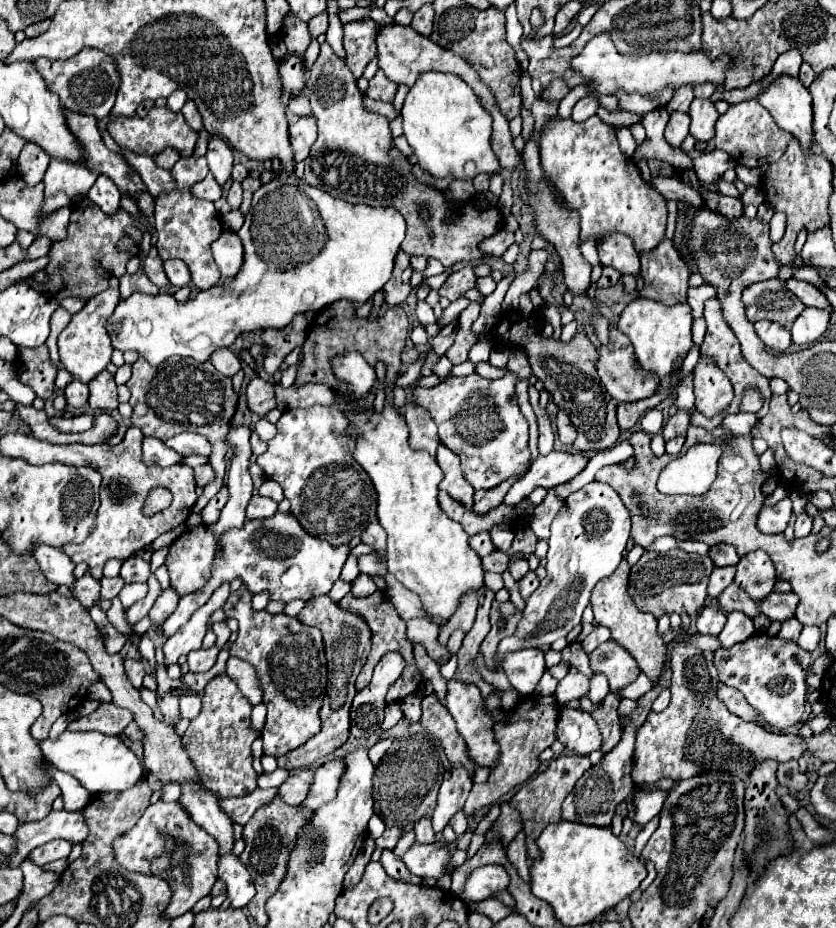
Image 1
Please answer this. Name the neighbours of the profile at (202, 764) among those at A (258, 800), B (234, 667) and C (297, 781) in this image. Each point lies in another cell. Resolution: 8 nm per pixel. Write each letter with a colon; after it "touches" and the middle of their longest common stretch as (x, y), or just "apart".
A: touches (237, 795)
B: touches (239, 688)
C: apart

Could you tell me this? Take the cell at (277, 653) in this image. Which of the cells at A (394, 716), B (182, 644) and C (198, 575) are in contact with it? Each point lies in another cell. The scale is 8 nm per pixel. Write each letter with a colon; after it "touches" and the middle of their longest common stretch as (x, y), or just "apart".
A: apart
B: touches (225, 601)
C: apart

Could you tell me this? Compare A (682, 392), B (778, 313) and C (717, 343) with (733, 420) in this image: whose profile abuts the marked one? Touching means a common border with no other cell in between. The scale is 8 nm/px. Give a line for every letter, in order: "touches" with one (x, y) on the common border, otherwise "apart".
A: apart
B: apart
C: touches (729, 414)

